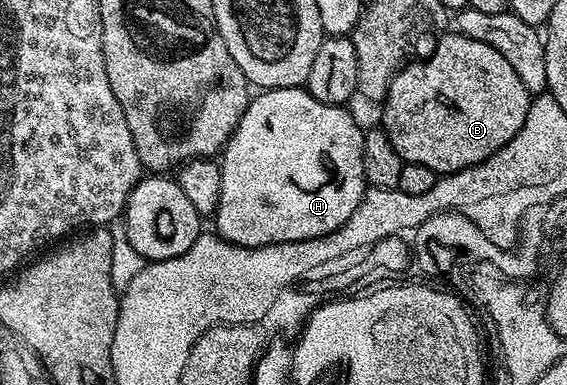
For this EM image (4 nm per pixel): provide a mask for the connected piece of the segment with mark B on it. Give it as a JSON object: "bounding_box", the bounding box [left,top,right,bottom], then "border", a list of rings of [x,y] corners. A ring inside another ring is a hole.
{"bounding_box":[383,32,530,176],"border":[[[445,32],[428,57],[410,61],[391,80],[383,103],[383,129],[391,144],[395,144],[395,152],[399,152],[402,162],[423,164],[423,168],[431,168],[437,175],[444,176],[479,164],[487,160],[487,156],[503,148],[503,144],[507,144],[511,136],[515,136],[515,132],[523,128],[530,101],[529,89],[523,84],[523,80],[519,80],[515,68],[511,68],[511,64],[503,60],[494,46],[483,44],[465,34]]]}

